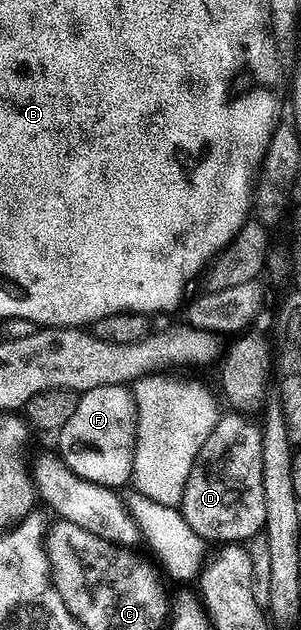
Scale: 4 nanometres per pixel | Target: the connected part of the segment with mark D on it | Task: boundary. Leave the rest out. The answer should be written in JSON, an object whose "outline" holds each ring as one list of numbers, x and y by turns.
{"outline":[[239,413,221,414,202,445,182,489,179,509,186,525,205,541,240,545,261,534,266,521,262,489,261,428]]}

